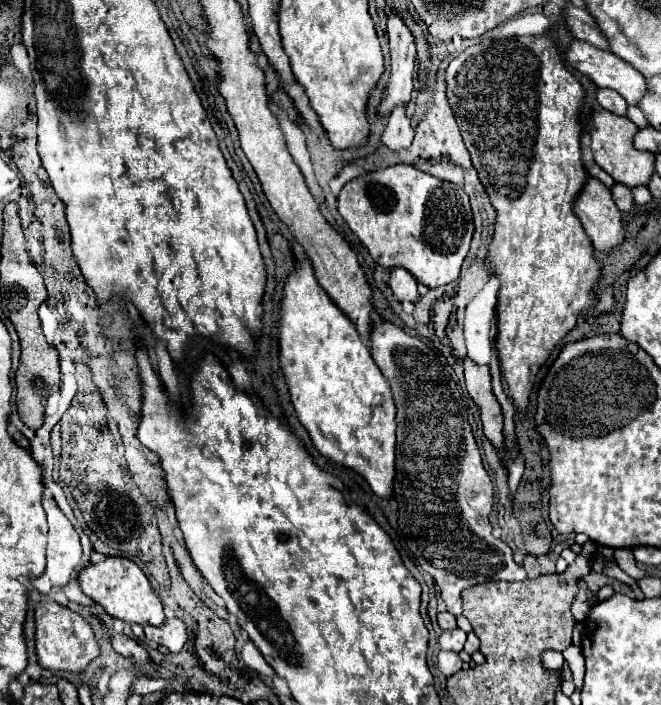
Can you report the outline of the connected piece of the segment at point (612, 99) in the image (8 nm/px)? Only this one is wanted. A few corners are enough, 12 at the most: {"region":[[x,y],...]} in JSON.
{"region":[[609,88],[597,90],[601,108],[625,116],[627,102]]}

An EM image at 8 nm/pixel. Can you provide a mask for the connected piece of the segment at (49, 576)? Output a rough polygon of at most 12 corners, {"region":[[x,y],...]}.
{"region":[[43,498],[49,522],[47,568],[33,580],[41,594],[65,586],[81,560],[79,534]]}

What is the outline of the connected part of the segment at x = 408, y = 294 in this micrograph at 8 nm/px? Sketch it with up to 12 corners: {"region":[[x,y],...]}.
{"region":[[393,268],[389,288],[397,300],[417,300],[417,280],[405,268]]}

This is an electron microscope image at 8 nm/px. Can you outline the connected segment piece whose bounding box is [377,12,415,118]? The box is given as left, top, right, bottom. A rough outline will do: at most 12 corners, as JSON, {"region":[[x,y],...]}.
{"region":[[391,12],[391,76],[377,116],[407,106],[413,90],[415,42]]}

